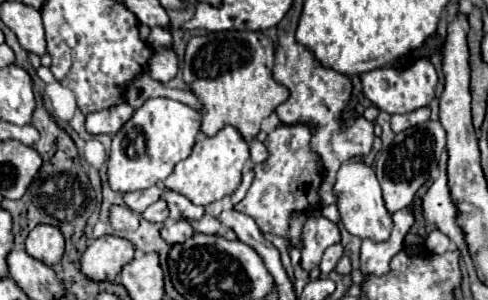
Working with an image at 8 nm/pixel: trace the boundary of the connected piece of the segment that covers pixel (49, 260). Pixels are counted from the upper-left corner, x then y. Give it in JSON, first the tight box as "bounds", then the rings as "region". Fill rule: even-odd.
{"bounds":[25,224,65,266],"region":[[[37,224],[27,236],[25,252],[47,266],[61,262],[61,256],[65,252],[65,240],[61,230],[49,224]]]}

